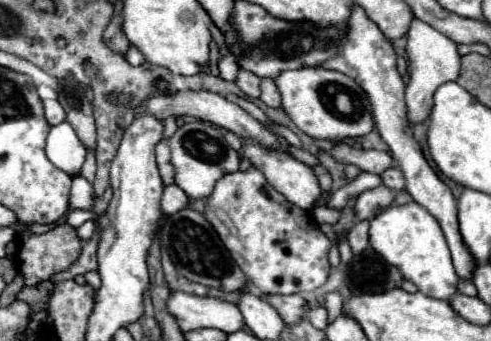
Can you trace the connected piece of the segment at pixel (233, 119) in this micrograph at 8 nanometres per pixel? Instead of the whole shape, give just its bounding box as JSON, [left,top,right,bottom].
[137,90,281,148]

